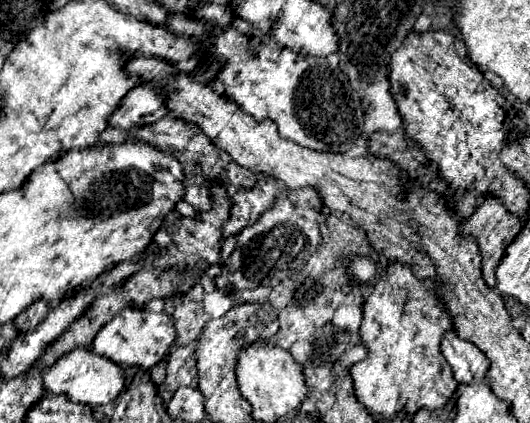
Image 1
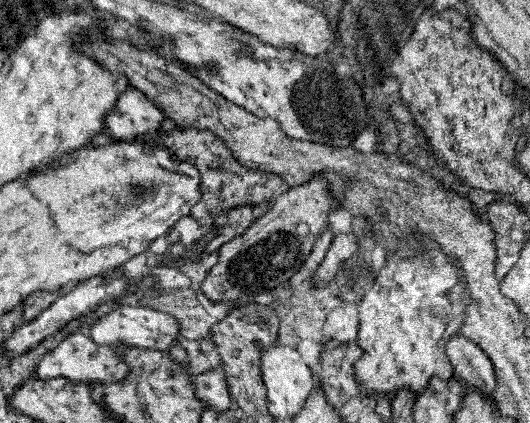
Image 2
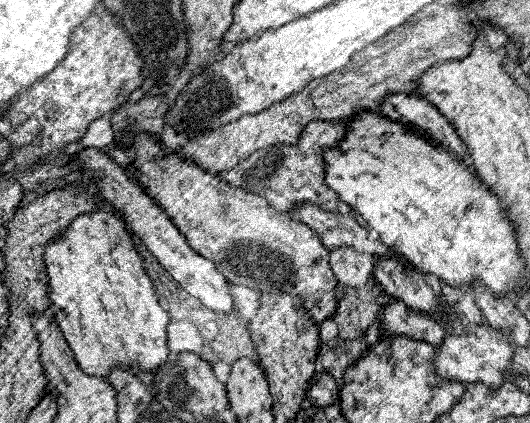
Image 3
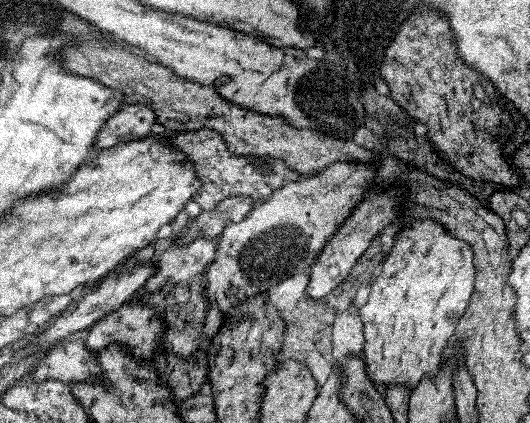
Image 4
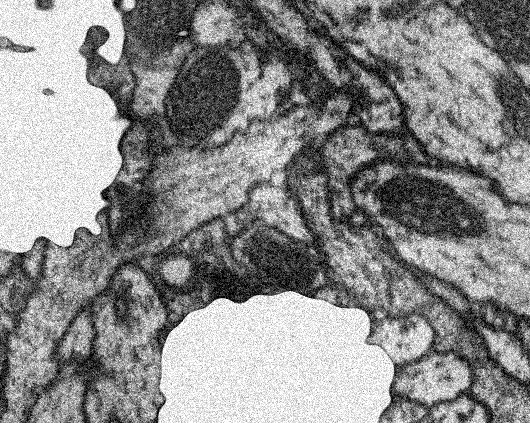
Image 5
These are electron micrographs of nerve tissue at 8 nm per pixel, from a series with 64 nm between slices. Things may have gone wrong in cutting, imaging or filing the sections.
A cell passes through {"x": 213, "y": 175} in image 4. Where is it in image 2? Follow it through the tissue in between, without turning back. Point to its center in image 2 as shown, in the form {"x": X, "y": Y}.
{"x": 226, "y": 187}

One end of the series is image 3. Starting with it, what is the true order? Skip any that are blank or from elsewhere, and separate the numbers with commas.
3, 4, 2, 1, 5

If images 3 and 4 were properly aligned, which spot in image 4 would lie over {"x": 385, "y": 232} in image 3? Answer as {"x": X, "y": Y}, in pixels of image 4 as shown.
{"x": 152, "y": 230}

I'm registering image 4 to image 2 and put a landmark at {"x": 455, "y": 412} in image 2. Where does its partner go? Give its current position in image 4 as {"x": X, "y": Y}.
{"x": 438, "y": 420}

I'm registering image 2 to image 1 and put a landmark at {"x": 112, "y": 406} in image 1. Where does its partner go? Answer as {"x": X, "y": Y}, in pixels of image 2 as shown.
{"x": 120, "y": 389}

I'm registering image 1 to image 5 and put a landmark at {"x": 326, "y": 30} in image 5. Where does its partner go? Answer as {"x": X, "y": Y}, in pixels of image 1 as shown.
{"x": 221, "y": 39}

